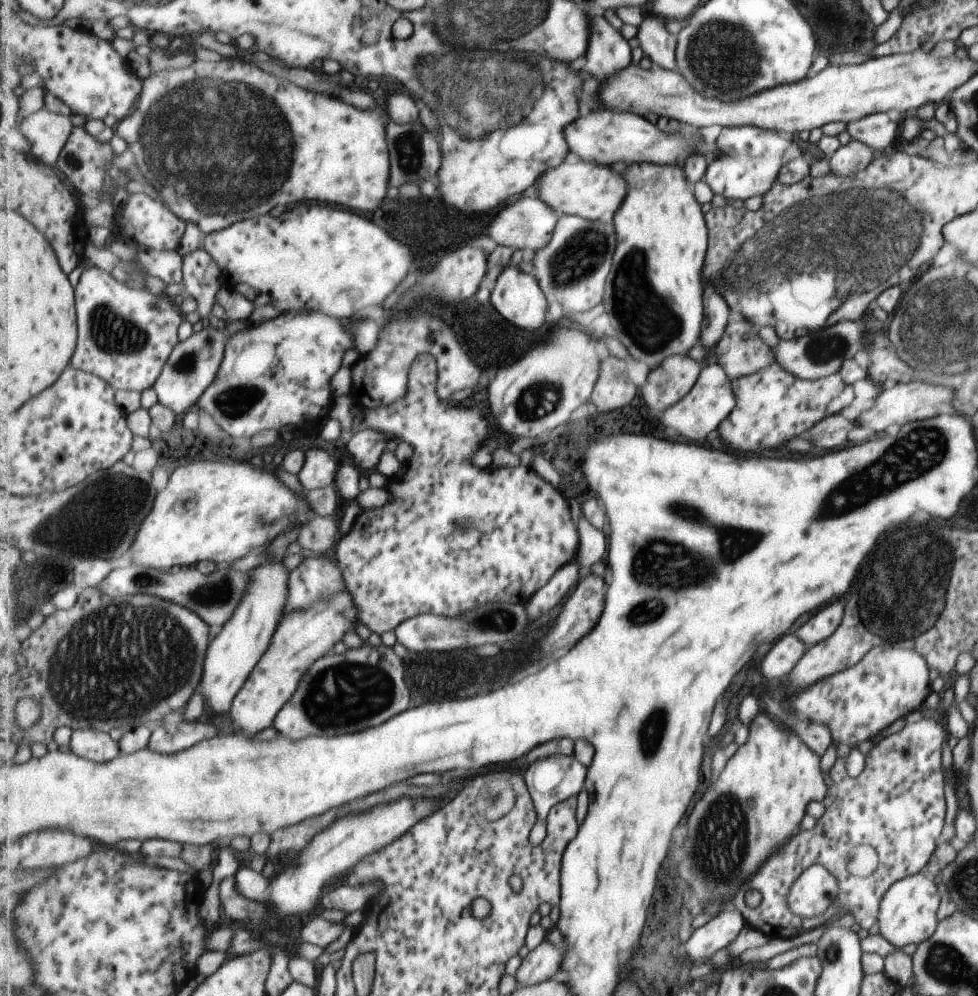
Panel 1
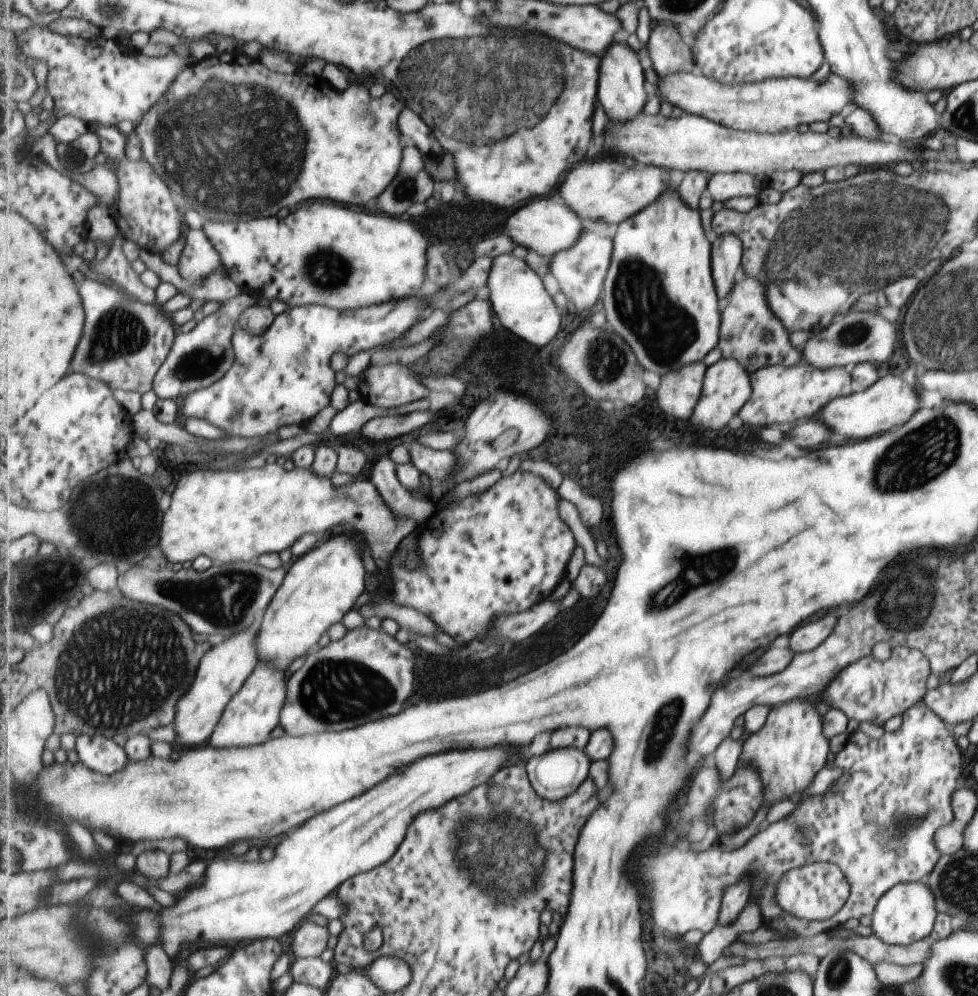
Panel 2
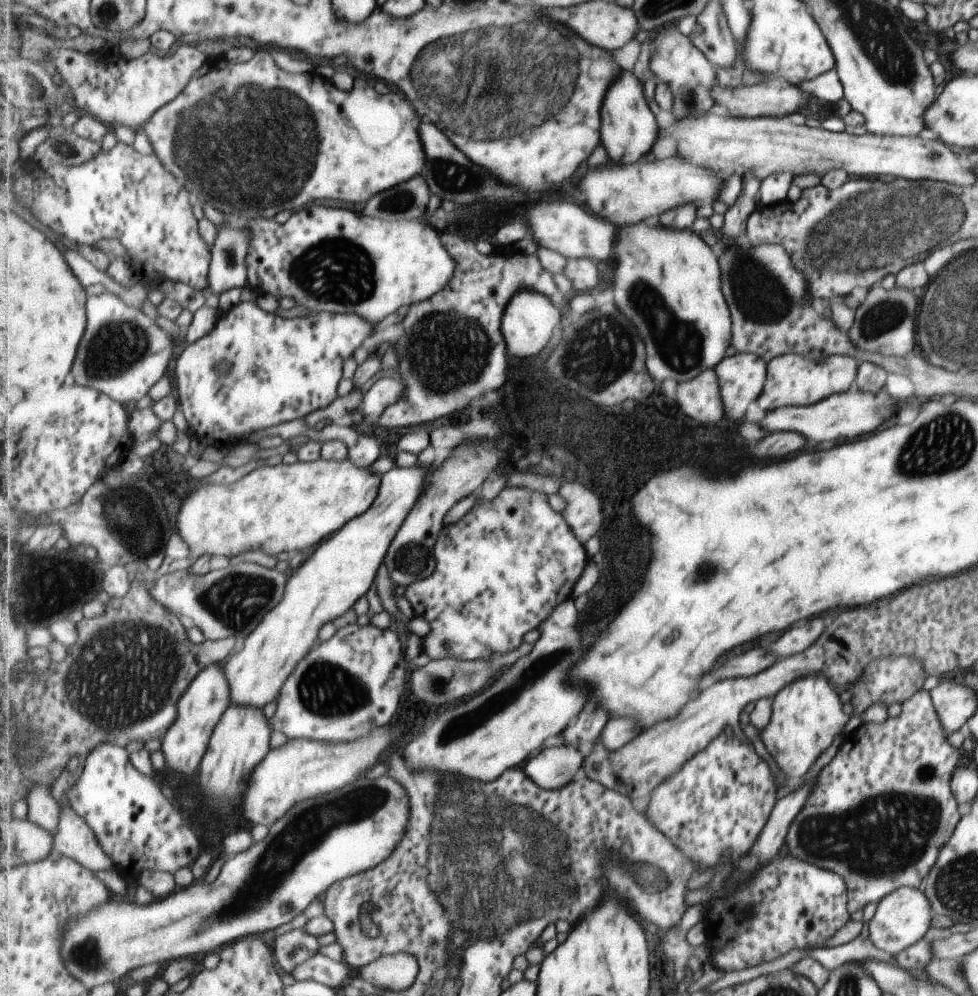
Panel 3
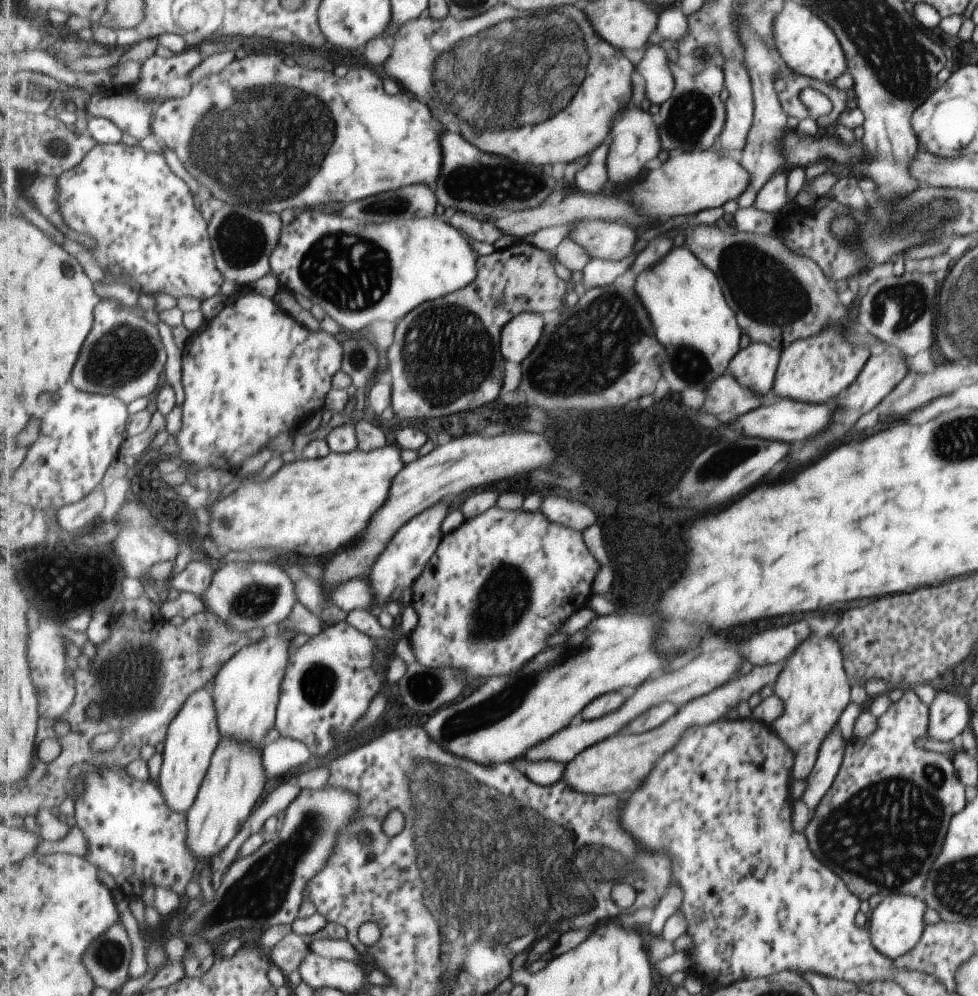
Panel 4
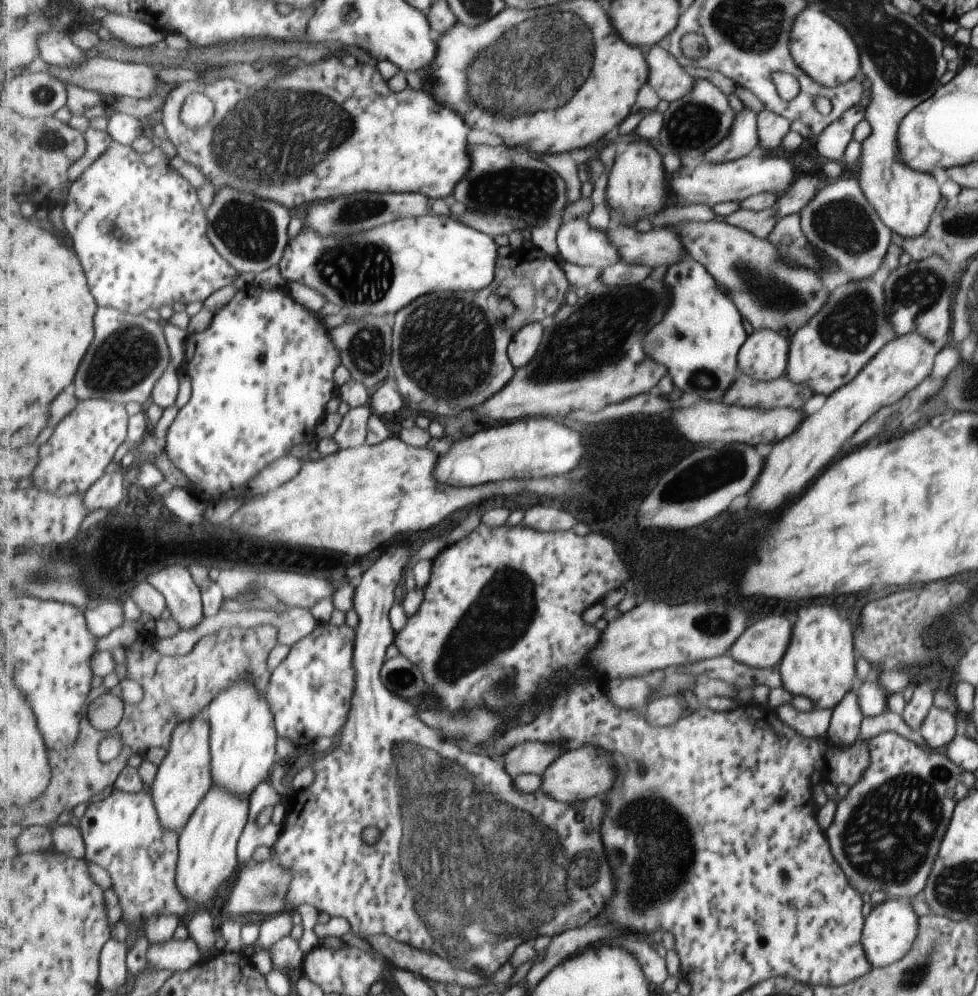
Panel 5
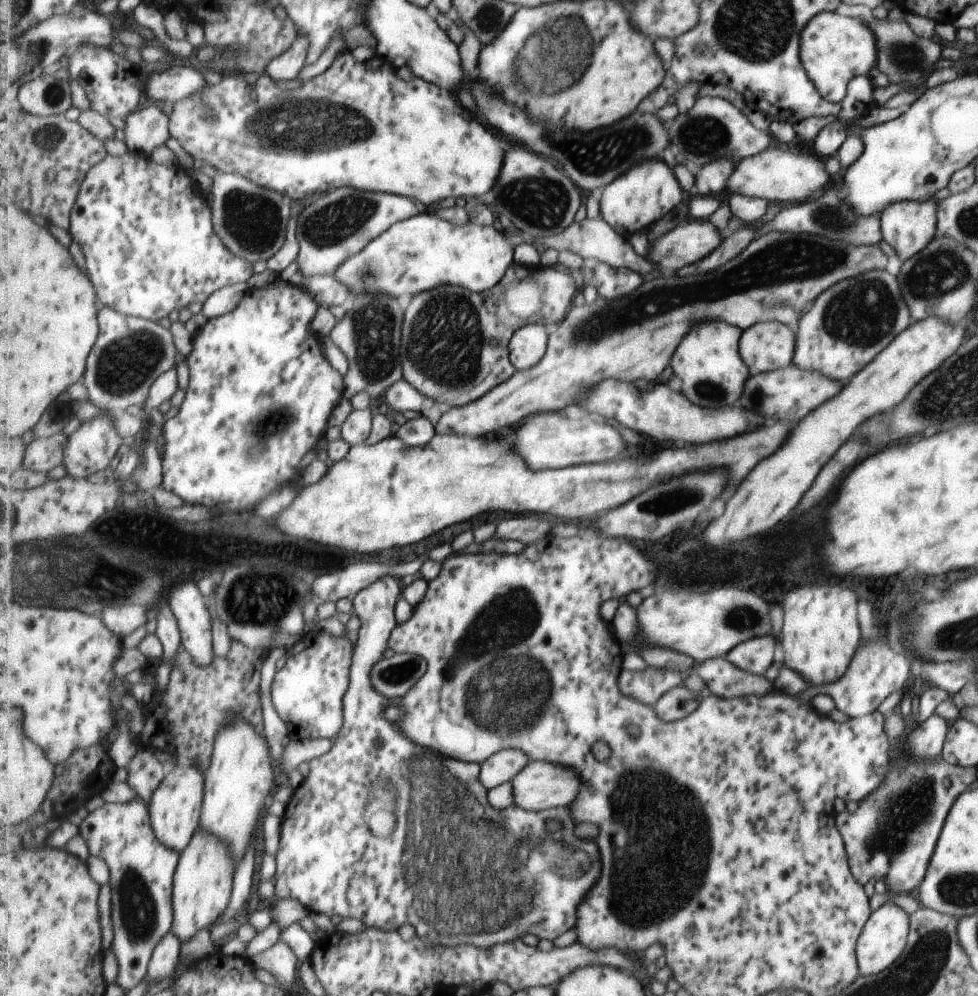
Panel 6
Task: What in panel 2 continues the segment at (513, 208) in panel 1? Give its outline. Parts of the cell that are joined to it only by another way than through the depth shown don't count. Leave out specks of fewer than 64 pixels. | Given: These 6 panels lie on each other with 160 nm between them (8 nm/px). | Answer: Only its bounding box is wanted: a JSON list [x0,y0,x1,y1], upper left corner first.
[504,196,583,258]

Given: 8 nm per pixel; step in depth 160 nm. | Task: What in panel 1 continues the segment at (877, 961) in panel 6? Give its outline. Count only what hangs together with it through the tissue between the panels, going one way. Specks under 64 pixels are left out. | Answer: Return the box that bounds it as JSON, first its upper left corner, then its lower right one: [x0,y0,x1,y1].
[878,872,939,949]

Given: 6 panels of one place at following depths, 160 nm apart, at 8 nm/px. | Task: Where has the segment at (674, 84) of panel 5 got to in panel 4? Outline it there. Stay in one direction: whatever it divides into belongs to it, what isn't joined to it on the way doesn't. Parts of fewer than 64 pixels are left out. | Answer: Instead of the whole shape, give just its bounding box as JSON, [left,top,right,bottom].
[637,45,674,106]

